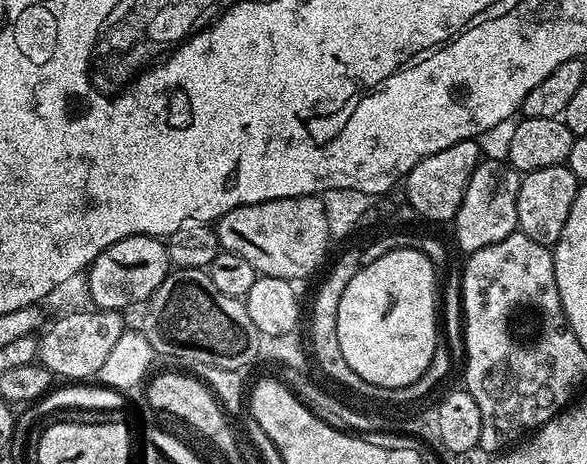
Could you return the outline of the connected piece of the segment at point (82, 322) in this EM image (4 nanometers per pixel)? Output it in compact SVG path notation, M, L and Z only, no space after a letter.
M89 308L83 313L66 313L55 321L53 318L37 338L37 364L47 368L55 378L67 377L65 380L70 383L82 383L87 379L97 378L100 366L108 360L112 346L128 328L128 322L122 318L125 316L119 310Z

